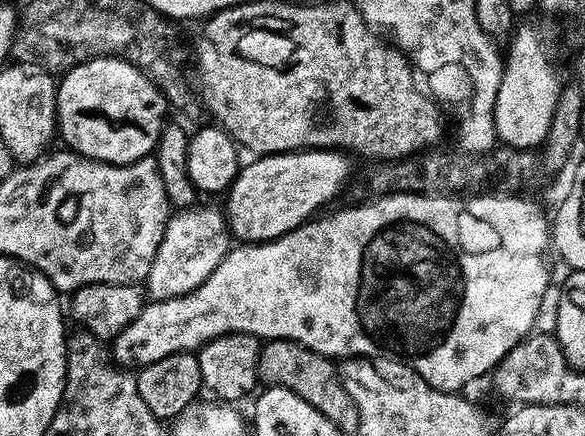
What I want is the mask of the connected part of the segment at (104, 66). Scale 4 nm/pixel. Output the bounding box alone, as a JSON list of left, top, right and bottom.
[57,57,168,165]

